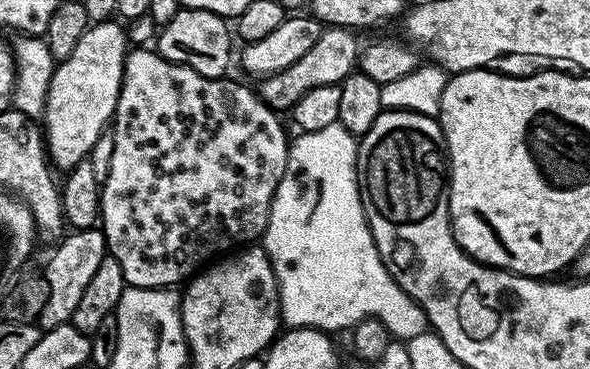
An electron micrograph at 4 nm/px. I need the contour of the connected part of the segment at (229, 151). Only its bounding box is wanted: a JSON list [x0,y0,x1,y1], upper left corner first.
[99,47,290,289]

